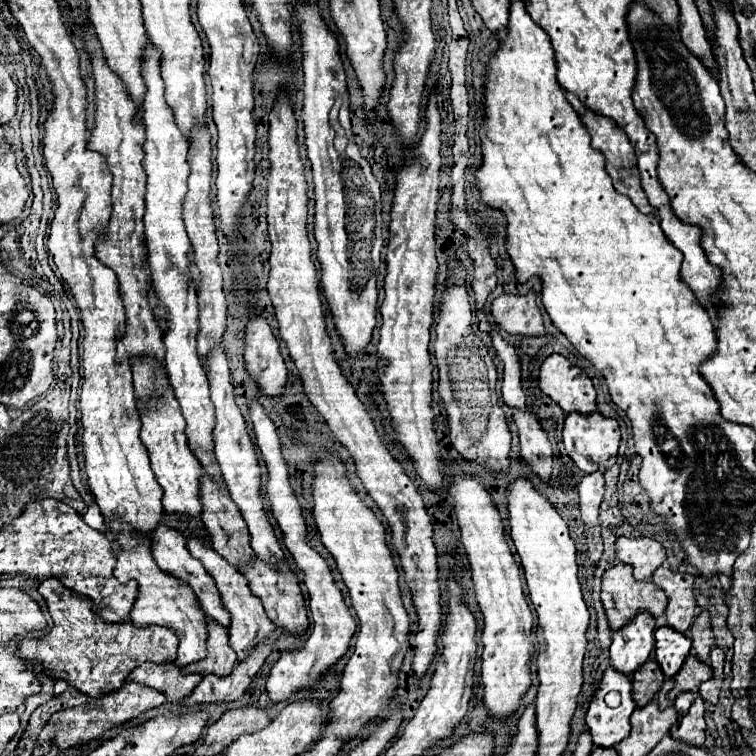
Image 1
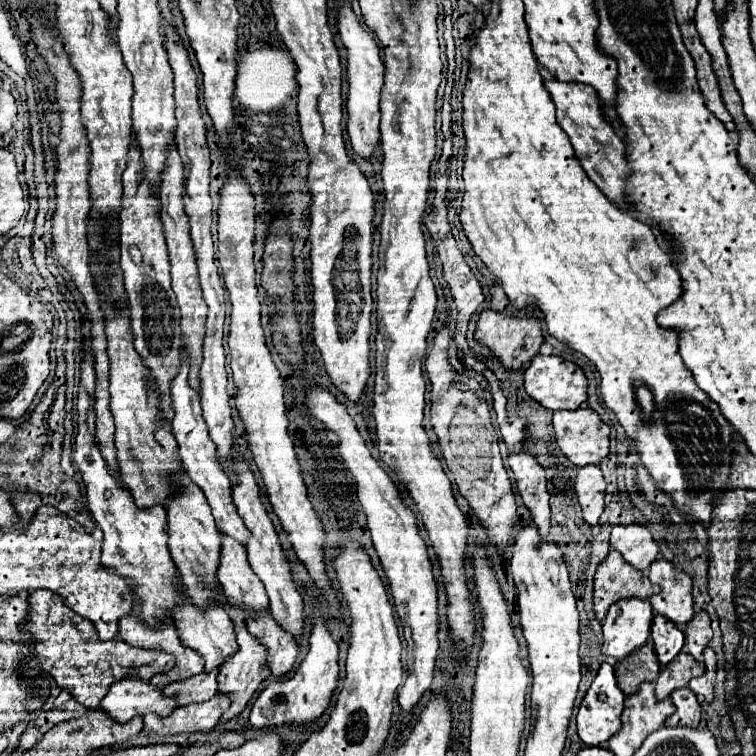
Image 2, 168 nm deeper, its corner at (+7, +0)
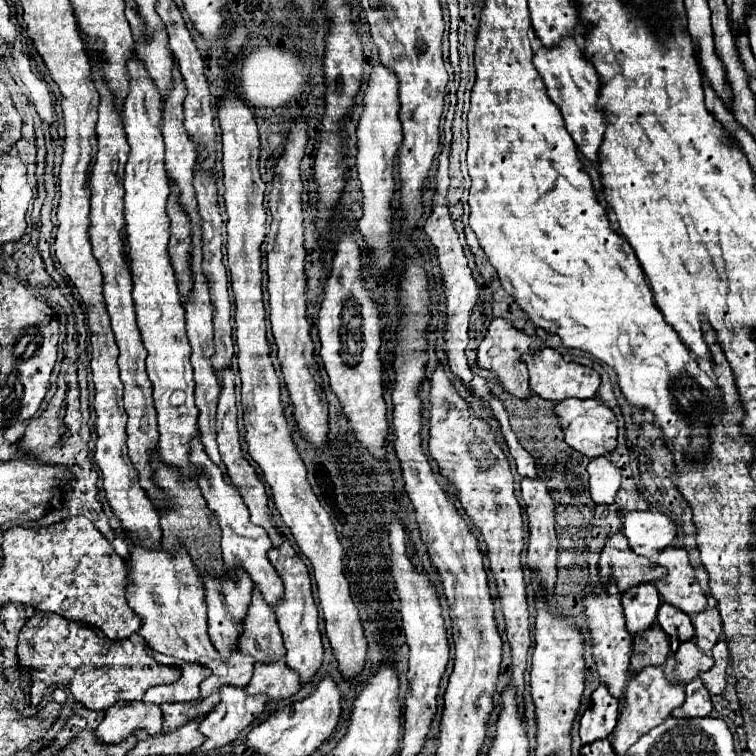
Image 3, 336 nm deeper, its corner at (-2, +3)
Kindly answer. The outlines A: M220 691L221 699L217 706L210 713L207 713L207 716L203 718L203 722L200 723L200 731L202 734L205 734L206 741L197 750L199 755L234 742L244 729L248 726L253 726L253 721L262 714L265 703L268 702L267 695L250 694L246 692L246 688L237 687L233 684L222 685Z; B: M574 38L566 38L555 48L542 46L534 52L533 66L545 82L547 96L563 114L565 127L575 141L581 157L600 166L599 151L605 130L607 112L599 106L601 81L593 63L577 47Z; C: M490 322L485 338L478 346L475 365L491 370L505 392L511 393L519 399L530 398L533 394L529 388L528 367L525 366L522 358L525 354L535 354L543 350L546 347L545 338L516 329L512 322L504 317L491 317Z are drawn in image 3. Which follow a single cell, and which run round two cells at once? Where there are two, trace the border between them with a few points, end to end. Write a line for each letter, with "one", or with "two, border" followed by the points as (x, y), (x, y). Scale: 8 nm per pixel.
A: one
B: one
C: one

